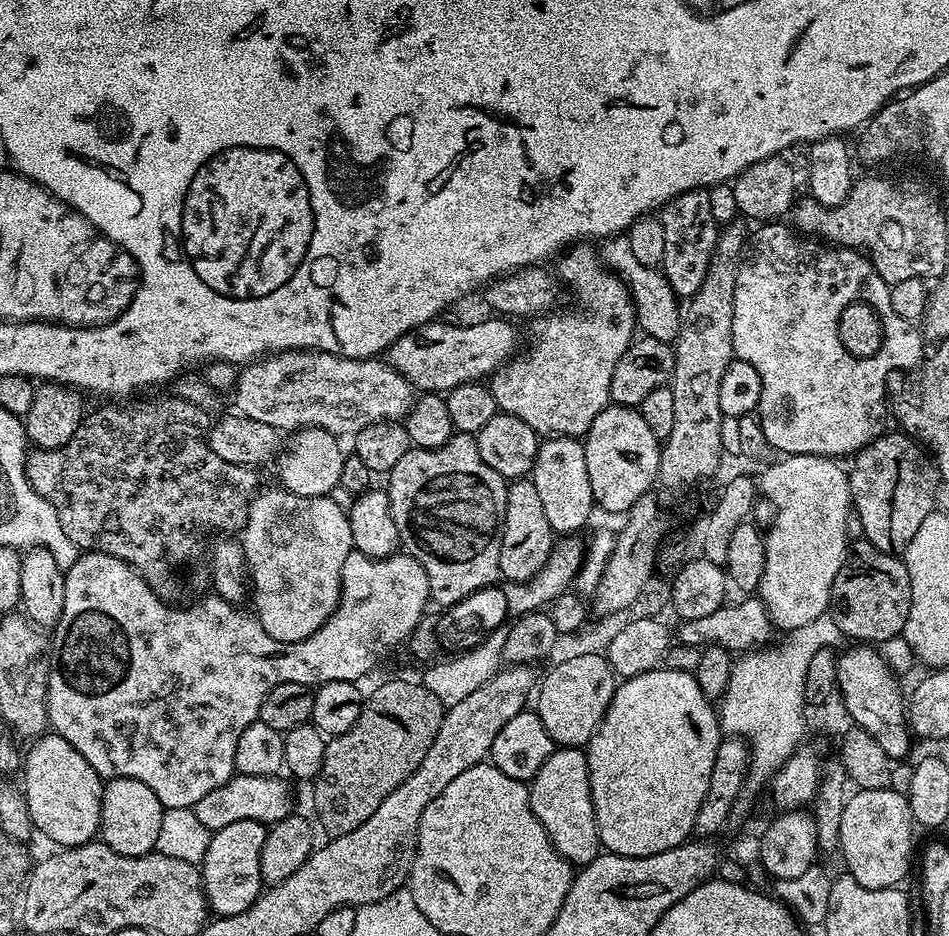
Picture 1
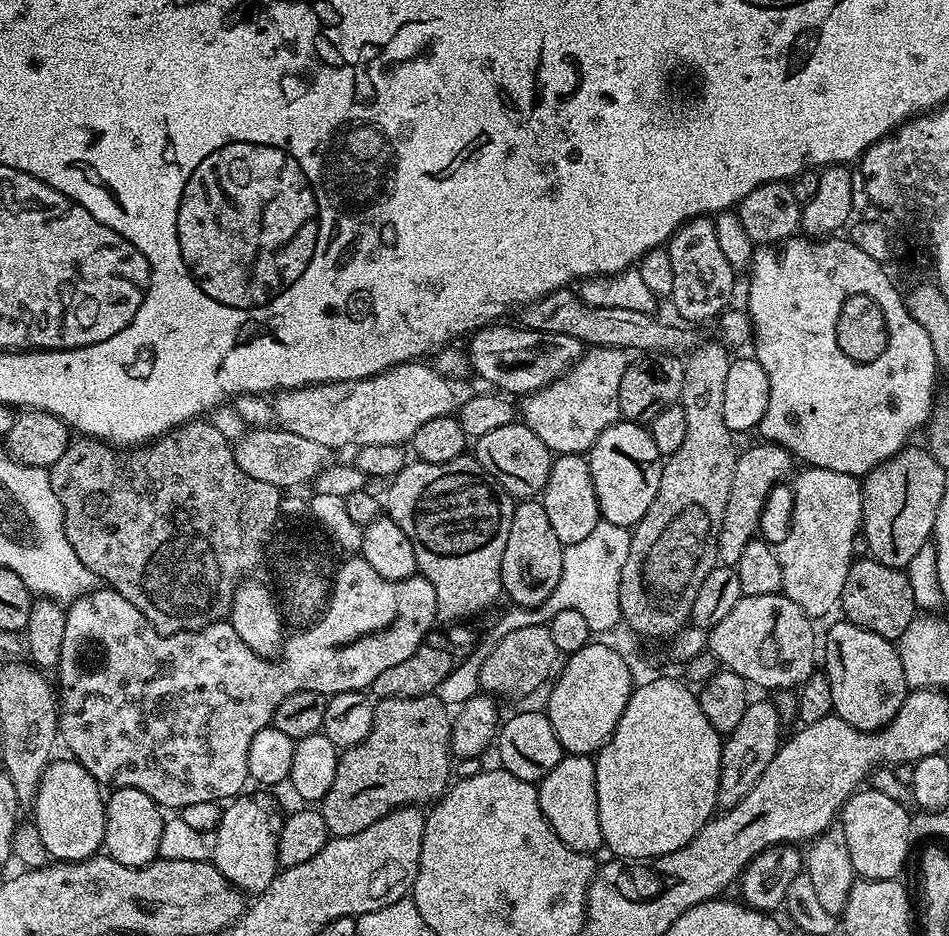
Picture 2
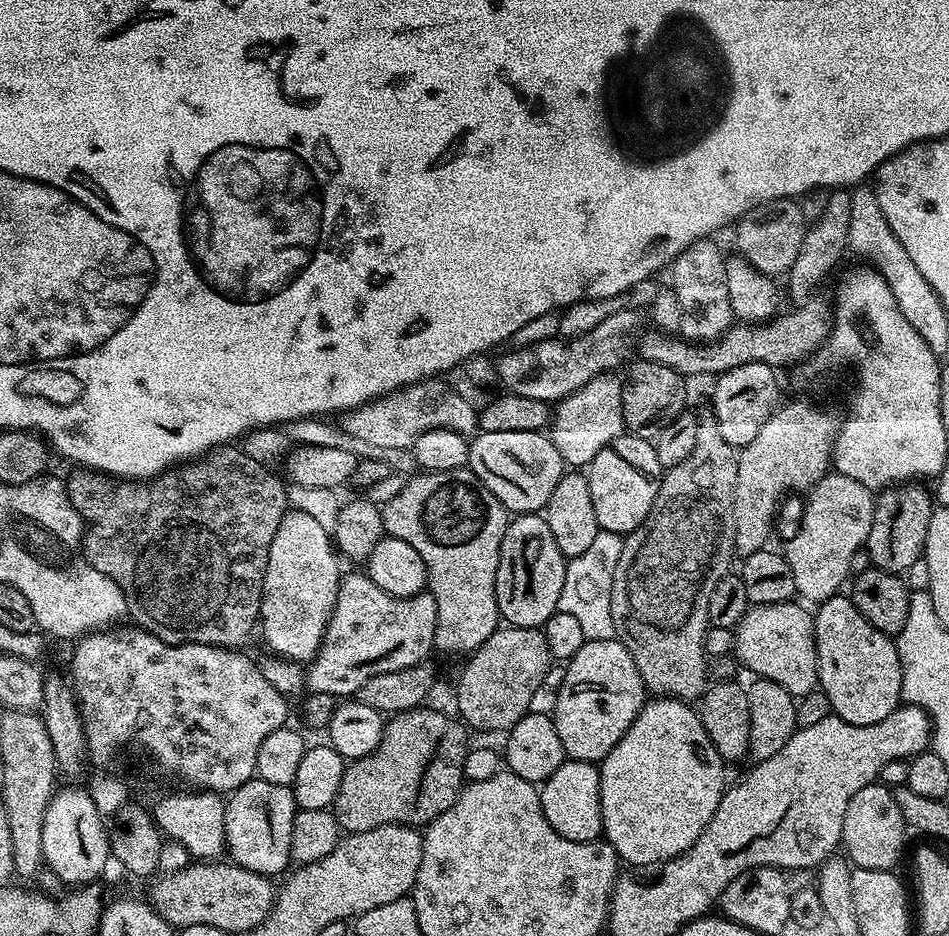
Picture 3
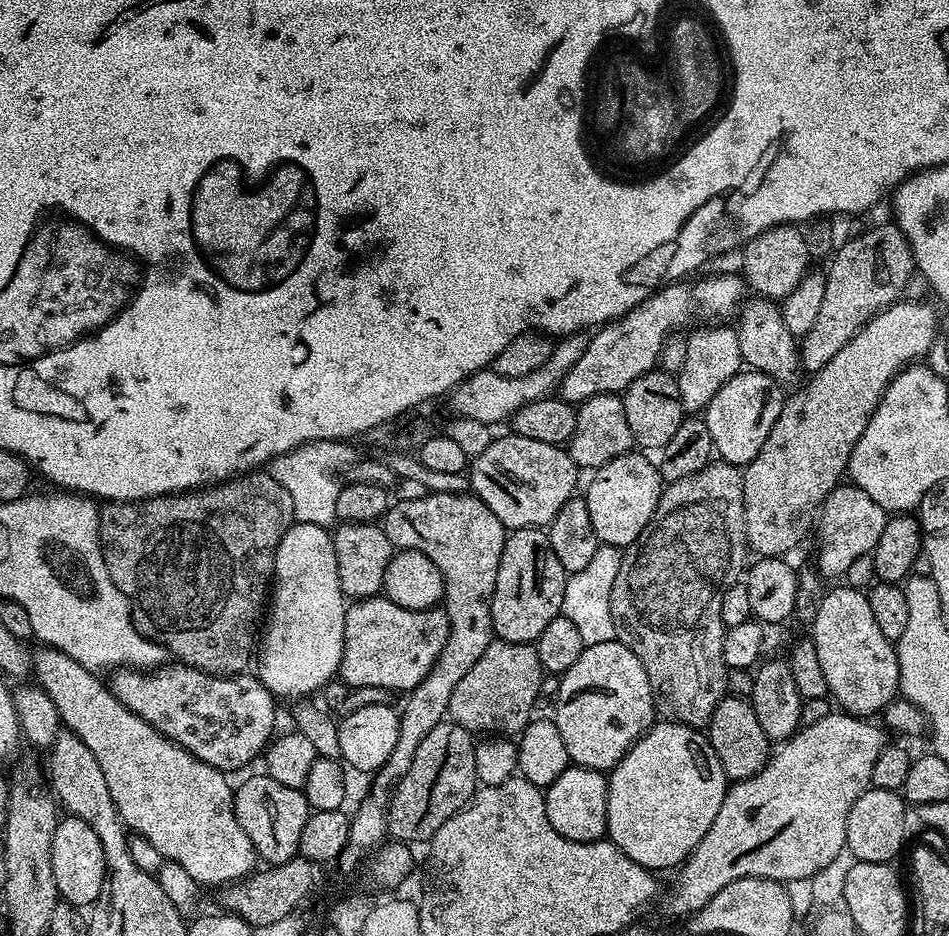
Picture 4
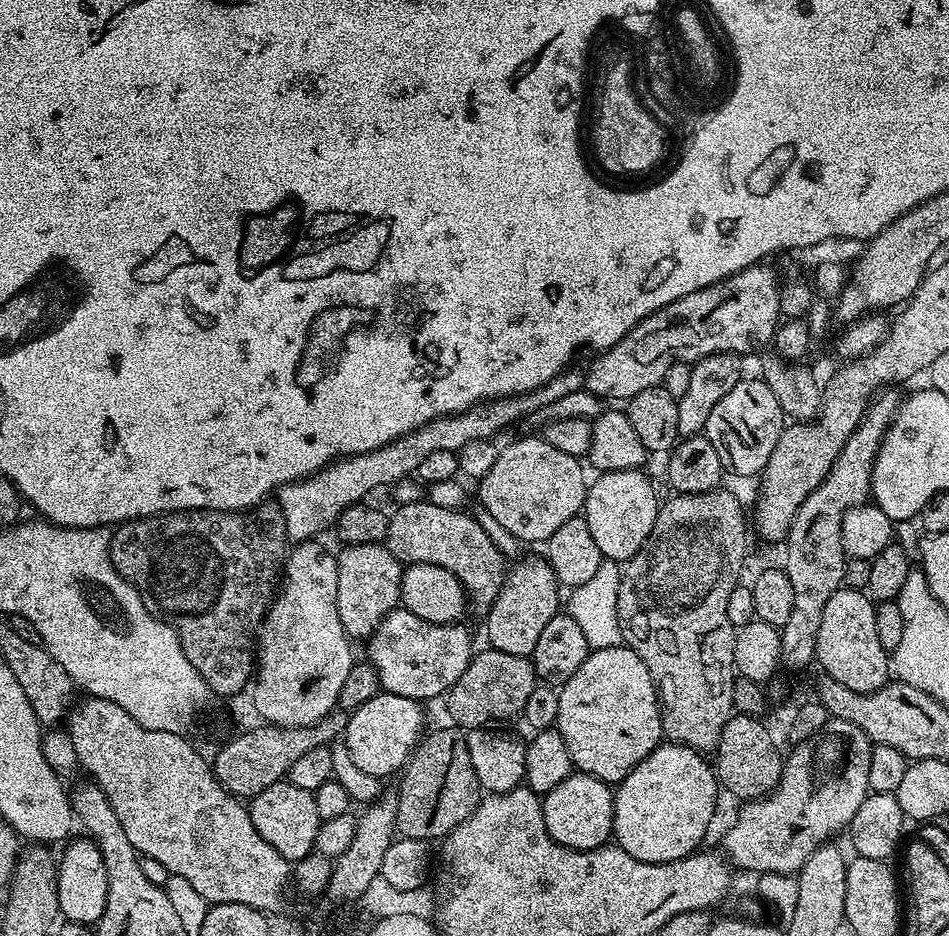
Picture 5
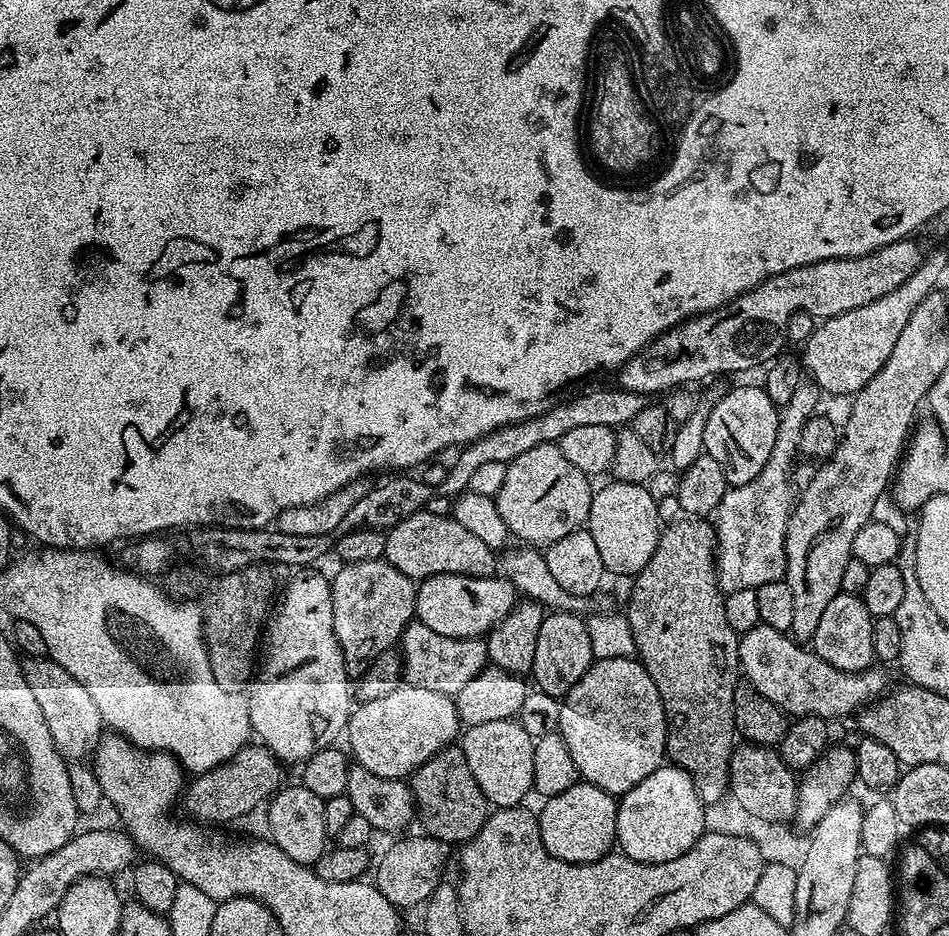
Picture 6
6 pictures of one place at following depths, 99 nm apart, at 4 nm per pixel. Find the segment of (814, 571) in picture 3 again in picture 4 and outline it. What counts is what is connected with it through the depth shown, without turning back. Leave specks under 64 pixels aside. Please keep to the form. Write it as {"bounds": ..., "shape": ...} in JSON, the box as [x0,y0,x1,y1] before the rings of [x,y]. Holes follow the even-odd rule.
{"bounds":[816,482,886,577],"shape":[[[841,482],[834,491],[828,493],[822,507],[819,509],[820,516],[820,549],[816,552],[816,564],[819,575],[843,577],[846,570],[854,563],[854,558],[862,558],[869,555],[876,547],[878,538],[882,538],[886,513],[882,506],[870,498],[855,484]]]}

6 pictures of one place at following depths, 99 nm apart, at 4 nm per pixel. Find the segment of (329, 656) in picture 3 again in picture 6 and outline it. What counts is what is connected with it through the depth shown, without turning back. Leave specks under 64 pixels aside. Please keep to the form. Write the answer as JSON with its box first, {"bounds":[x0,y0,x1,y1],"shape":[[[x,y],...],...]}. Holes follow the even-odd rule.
{"bounds":[398,619,490,698],"shape":[[[413,619],[400,635],[398,651],[403,660],[402,680],[405,685],[422,690],[434,690],[438,694],[446,694],[453,698],[490,664],[488,645],[483,639],[446,638],[446,634],[430,630],[430,626],[418,619]]]}

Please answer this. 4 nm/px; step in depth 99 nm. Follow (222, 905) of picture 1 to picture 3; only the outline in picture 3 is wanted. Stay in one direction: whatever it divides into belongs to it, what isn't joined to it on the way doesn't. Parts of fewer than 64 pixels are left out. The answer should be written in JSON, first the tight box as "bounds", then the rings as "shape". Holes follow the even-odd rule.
{"bounds":[224,778,298,878],"shape":[[[259,778],[247,780],[224,800],[224,842],[231,863],[269,878],[289,867],[290,833],[298,809],[289,786],[278,786]]]}

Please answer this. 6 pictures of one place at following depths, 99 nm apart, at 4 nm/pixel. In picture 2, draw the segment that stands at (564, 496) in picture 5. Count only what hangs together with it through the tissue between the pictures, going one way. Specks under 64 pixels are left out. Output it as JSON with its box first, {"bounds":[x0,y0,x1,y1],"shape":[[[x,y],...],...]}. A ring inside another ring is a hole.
{"bounds":[474,422,554,501],"shape":[[[513,422],[506,426],[501,426],[498,430],[490,430],[490,434],[482,434],[475,437],[474,448],[475,444],[474,455],[476,461],[499,482],[501,488],[509,496],[517,501],[522,501],[539,497],[543,493],[546,486],[546,478],[550,478],[554,454],[546,446],[546,442],[542,442],[542,438],[538,438],[538,434],[534,434],[534,430],[530,430],[523,422]]]}

